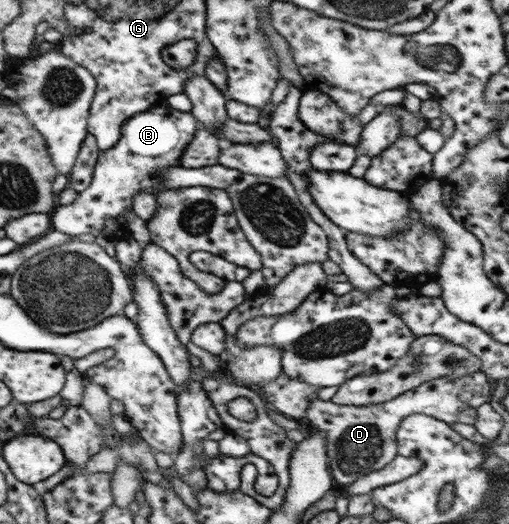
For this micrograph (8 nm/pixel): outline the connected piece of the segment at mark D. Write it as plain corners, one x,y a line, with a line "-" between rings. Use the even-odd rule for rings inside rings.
479,370
471,375
460,378
443,376
423,382
421,385
398,395
395,399
379,404
367,404
363,406
339,405
333,403
331,400
323,401
317,398
311,401
304,417
305,419
309,419
315,427
326,433
326,446
331,475
337,483
348,486
352,481
359,479
371,470
379,471
383,469
383,466
387,465
398,454
396,431
408,415
422,413
423,415
429,415
435,419
444,421
449,425
459,422
474,425
476,409
480,405
489,402
490,397
492,395
489,378
486,376
486,373

